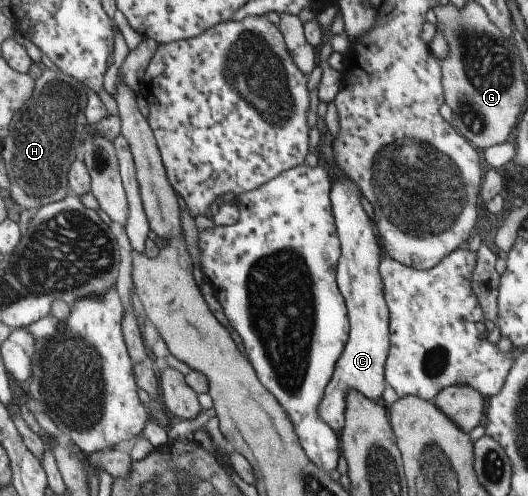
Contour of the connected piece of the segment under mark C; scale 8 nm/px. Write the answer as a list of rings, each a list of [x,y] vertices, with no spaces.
[[[335,163],[334,164],[334,169],[335,172],[337,172],[338,174],[340,174],[341,176],[337,176],[334,172],[333,175],[335,176],[334,181],[331,183],[331,187],[330,187],[330,192],[329,192],[329,199],[330,199],[330,207],[331,207],[331,215],[333,215],[333,221],[335,221],[335,231],[337,231],[337,237],[339,239],[339,243],[340,243],[340,248],[339,248],[339,261],[337,261],[337,265],[335,265],[335,281],[337,281],[337,287],[339,289],[339,293],[341,293],[341,297],[343,298],[343,301],[345,301],[345,309],[347,311],[347,317],[348,317],[348,339],[346,341],[346,344],[344,345],[343,351],[341,352],[341,355],[339,356],[339,359],[336,361],[335,364],[335,369],[333,370],[333,375],[331,376],[331,379],[329,380],[329,383],[327,383],[326,388],[324,389],[323,392],[323,397],[321,398],[321,401],[319,401],[319,405],[317,405],[317,415],[319,415],[319,419],[321,419],[321,421],[323,421],[323,423],[327,423],[327,425],[329,425],[329,427],[331,427],[331,431],[334,431],[336,434],[339,435],[342,426],[344,425],[344,411],[345,411],[345,393],[347,393],[347,391],[349,391],[349,389],[355,389],[355,391],[359,391],[359,393],[361,393],[361,395],[364,395],[364,397],[367,397],[367,399],[369,399],[369,401],[380,401],[381,400],[381,393],[383,393],[383,389],[385,389],[386,386],[386,381],[385,381],[385,377],[384,377],[384,363],[385,363],[385,358],[387,357],[387,352],[388,352],[388,321],[389,321],[389,311],[387,309],[387,305],[385,305],[385,301],[384,301],[384,297],[383,297],[383,283],[381,283],[381,277],[379,277],[379,271],[377,271],[377,267],[379,267],[379,262],[381,261],[380,259],[380,247],[379,247],[379,243],[375,243],[375,235],[373,235],[373,233],[375,233],[375,231],[373,231],[373,225],[371,225],[371,223],[369,223],[369,219],[367,219],[367,215],[365,215],[365,213],[363,213],[363,209],[361,209],[361,205],[359,205],[359,197],[361,197],[361,191],[359,191],[359,189],[357,189],[357,185],[355,185],[355,183],[353,183],[353,181],[351,181],[351,179],[349,179],[349,177],[345,177],[345,175],[343,175],[343,173],[341,173],[341,171],[339,171],[339,169],[337,169],[337,167],[335,167]]]

